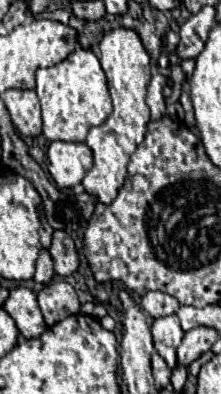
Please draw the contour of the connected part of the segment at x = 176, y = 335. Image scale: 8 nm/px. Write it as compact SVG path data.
M177 314L157 318L151 324L151 334L153 334L155 350L165 358L169 368L175 368L175 364L177 364L175 352L177 352L177 346L181 344L181 340L183 340L183 330L181 330Z

